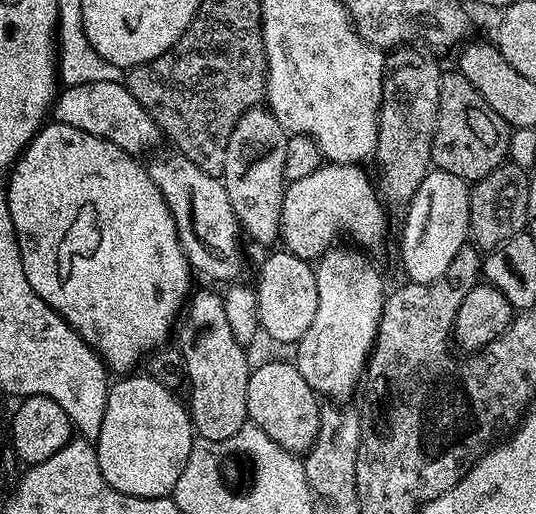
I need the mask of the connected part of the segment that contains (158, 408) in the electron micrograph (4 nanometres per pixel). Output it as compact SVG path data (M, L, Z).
M124 376L119 379L120 383L113 385L108 391L108 399L106 400L106 417L102 420L102 432L98 436L98 440L94 443L96 447L96 455L98 456L98 468L102 468L102 476L106 480L106 484L110 484L110 488L114 488L118 492L122 492L126 496L138 496L139 498L166 498L173 493L175 485L178 484L178 478L186 468L187 462L190 460L191 444L194 439L194 431L192 429L192 416L187 405L184 406L176 399L177 395L173 391L167 390L158 380L154 380L150 376L144 378L132 378L136 376Z

